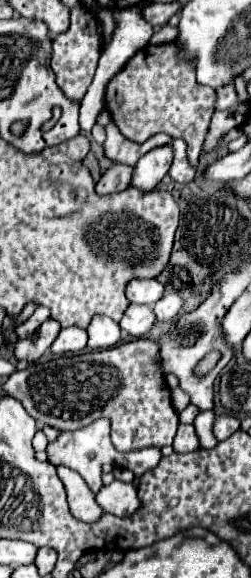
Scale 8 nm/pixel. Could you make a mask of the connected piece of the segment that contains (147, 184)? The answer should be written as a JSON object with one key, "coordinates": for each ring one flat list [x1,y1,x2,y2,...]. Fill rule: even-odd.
{"coordinates":[[161,145,161,147,151,149,137,161,131,185,139,187,141,191,151,191,165,177,171,163,173,163,173,147,171,145]]}

